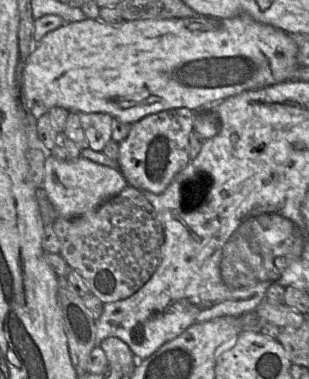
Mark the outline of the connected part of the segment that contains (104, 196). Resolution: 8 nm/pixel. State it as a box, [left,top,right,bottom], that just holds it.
[43,154,128,219]

